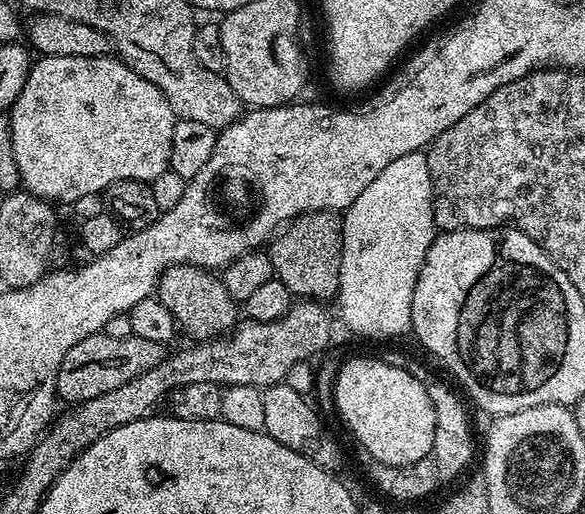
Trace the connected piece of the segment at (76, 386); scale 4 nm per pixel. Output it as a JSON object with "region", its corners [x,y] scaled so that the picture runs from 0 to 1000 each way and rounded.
{"region":[[[168,650],[142,658],[142,665],[121,673],[121,681],[115,681],[115,689],[101,712],[97,768],[106,780],[113,778],[113,788],[118,790],[138,786],[156,774],[169,774],[169,767],[183,767],[183,759],[197,759],[203,751],[224,743],[224,735],[238,735],[238,728],[272,712],[272,704],[284,698],[285,685],[282,683],[284,679],[272,665],[251,665],[251,658],[238,658],[231,652],[217,658],[183,658],[178,650]]]}

